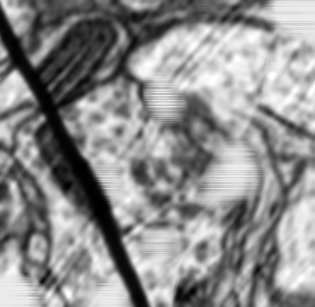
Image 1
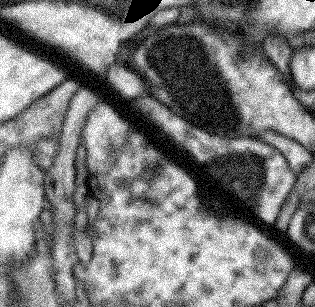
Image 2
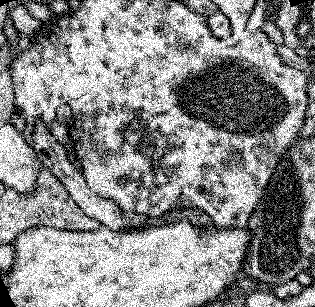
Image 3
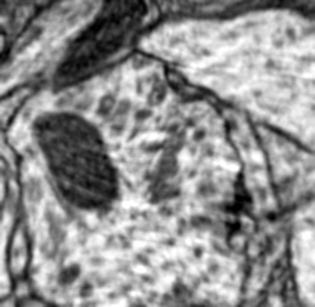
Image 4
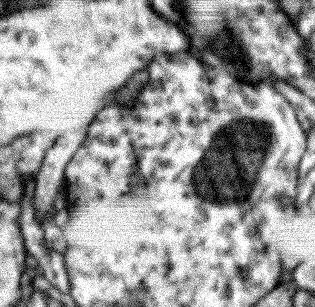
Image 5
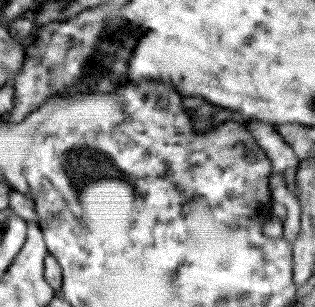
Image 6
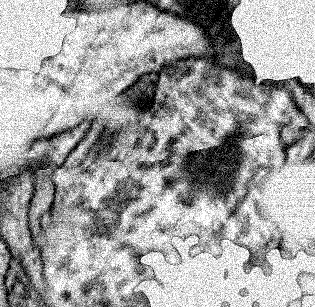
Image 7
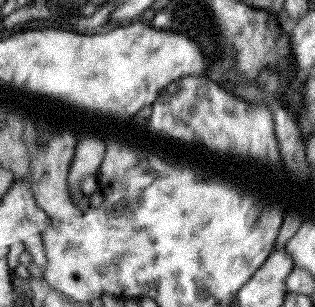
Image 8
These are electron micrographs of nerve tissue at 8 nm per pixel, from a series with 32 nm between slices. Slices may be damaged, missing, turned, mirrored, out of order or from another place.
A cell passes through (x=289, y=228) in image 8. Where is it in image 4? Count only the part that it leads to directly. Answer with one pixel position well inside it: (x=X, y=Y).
(x=19, y=254)

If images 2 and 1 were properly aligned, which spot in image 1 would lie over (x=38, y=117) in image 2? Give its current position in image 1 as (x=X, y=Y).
(x=297, y=142)

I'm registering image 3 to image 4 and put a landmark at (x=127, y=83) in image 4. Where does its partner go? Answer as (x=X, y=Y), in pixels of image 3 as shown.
(x=237, y=188)

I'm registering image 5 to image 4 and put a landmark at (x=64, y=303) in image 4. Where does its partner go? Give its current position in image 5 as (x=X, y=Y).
(x=247, y=299)

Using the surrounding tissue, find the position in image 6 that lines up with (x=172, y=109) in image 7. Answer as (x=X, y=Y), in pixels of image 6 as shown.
(x=164, y=137)

